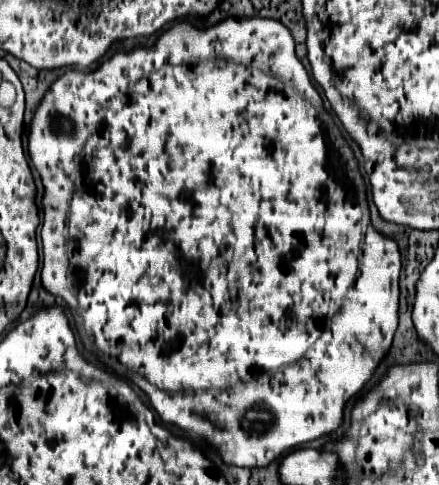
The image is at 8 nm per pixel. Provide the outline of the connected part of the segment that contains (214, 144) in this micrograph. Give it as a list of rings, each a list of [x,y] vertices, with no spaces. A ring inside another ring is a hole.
[[[228,17],[228,19],[224,19],[212,27],[206,27],[206,29],[202,29],[190,21],[180,21],[180,23],[172,25],[170,29],[166,29],[152,47],[136,47],[128,53],[118,51],[94,71],[70,69],[64,75],[60,75],[48,87],[48,91],[44,93],[42,101],[38,103],[38,107],[34,111],[30,131],[28,131],[28,155],[30,155],[32,165],[40,173],[40,179],[44,185],[44,195],[42,195],[44,223],[42,223],[42,233],[40,233],[42,245],[44,245],[44,249],[42,249],[44,251],[42,281],[46,281],[46,287],[52,295],[76,299],[76,313],[82,319],[82,329],[84,329],[82,339],[84,339],[86,349],[92,355],[96,355],[102,361],[100,365],[106,367],[110,373],[114,373],[126,381],[136,383],[150,397],[154,411],[158,413],[158,417],[164,423],[170,423],[170,425],[206,441],[210,447],[216,449],[216,453],[220,455],[220,459],[226,465],[246,467],[246,469],[268,467],[272,461],[280,459],[290,449],[304,445],[308,441],[320,439],[324,435],[330,435],[344,423],[346,403],[366,387],[366,383],[372,379],[376,367],[380,365],[380,361],[386,357],[386,353],[392,347],[392,339],[394,339],[394,333],[398,329],[398,303],[400,303],[398,279],[400,279],[402,261],[400,261],[398,243],[394,239],[378,233],[372,227],[372,221],[368,219],[370,211],[368,211],[368,199],[366,199],[366,183],[364,183],[364,177],[358,169],[356,155],[354,155],[352,147],[348,145],[348,141],[344,139],[342,131],[338,129],[330,111],[326,111],[324,101],[322,101],[320,93],[316,91],[316,87],[312,85],[308,71],[304,69],[300,59],[296,59],[296,43],[292,43],[292,33],[288,31],[288,27],[284,27],[282,23],[276,23],[276,19],[240,19],[240,17]]]

